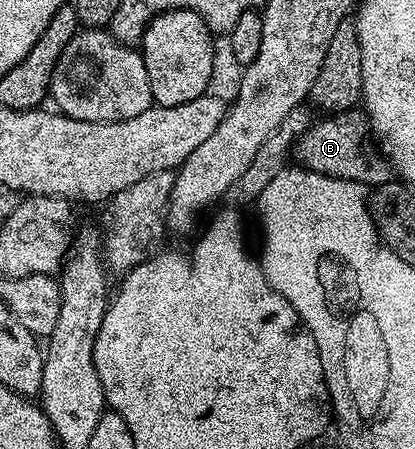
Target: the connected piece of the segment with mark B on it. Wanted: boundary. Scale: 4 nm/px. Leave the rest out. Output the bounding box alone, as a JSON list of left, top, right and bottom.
[294,108,394,188]

